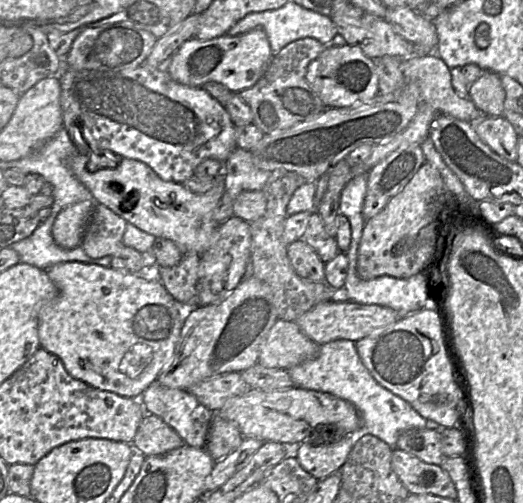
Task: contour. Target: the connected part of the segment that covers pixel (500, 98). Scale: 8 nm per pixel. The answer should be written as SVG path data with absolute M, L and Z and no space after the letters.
M483 70L479 78L469 87L469 99L482 115L503 115L505 91L500 77L490 70Z

